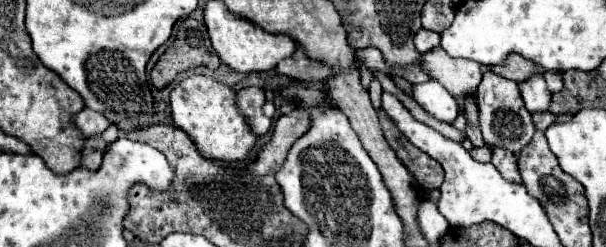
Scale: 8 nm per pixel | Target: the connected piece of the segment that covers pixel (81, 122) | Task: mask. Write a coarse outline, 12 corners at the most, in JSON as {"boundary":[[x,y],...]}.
{"boundary":[[92,109],[74,115],[74,123],[86,139],[100,135],[110,125]]}

